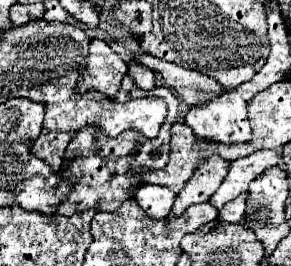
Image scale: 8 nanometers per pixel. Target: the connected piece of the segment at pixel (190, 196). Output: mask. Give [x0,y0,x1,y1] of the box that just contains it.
[169,154,229,220]

